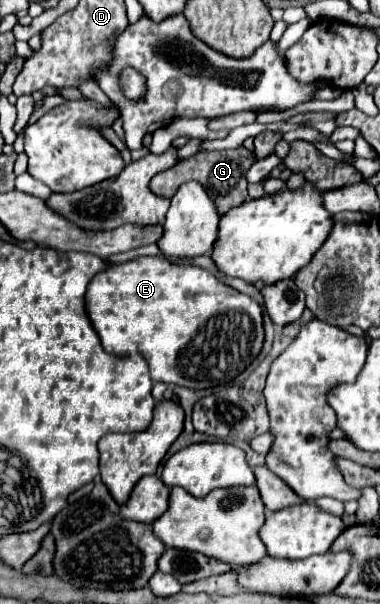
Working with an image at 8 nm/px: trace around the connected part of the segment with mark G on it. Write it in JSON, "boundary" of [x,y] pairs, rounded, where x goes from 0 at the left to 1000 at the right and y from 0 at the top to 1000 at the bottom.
{"boundary":[[[621,243],[621,247],[595,247],[595,250],[526,250],[526,253],[516,253],[495,263],[468,267],[442,283],[416,286],[395,300],[395,313],[421,326],[453,326],[479,303],[521,300],[521,303],[537,306],[547,323],[568,333],[574,353],[589,356],[600,346],[621,343],[621,339],[632,339],[653,329],[647,286],[663,276],[663,270],[674,270],[674,257],[668,257],[668,250],[653,250],[647,243]]]}

